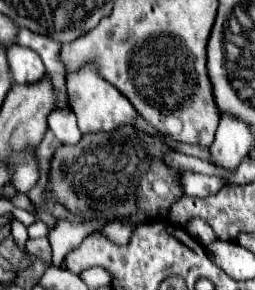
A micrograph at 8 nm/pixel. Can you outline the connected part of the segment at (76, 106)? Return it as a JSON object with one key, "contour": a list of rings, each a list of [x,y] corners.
{"contour":[[[84,67],[78,73],[72,73],[66,81],[66,87],[68,87],[68,105],[76,113],[78,127],[84,135],[86,133],[98,133],[98,131],[110,133],[122,125],[134,125],[136,119],[140,117],[138,111],[132,109],[134,105],[128,101],[128,97],[124,97],[124,93],[114,89],[98,73],[94,73],[92,67]]]}

